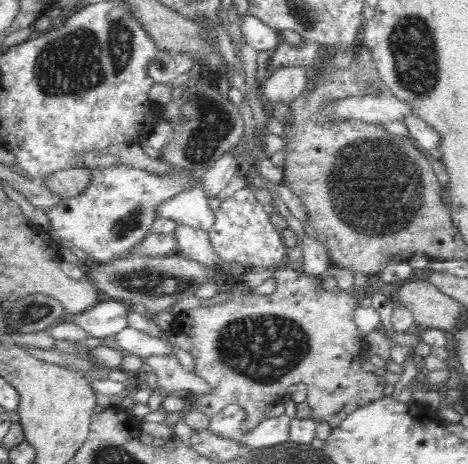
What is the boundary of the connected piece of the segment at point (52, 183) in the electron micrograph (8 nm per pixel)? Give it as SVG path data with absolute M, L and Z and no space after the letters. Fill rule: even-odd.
M73 167L46 178L45 185L53 193L57 192L63 199L74 198L81 195L94 179L92 168Z

